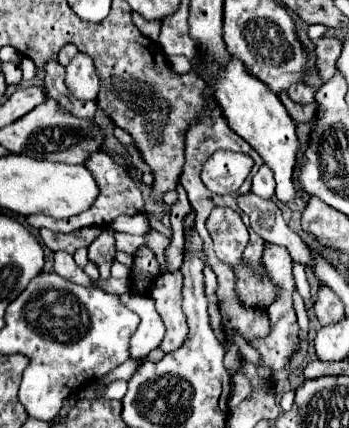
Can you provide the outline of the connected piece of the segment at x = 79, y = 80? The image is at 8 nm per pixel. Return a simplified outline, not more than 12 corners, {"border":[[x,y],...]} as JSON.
{"border":[[87,54],[67,66],[65,86],[79,100],[95,100],[99,76]]}

